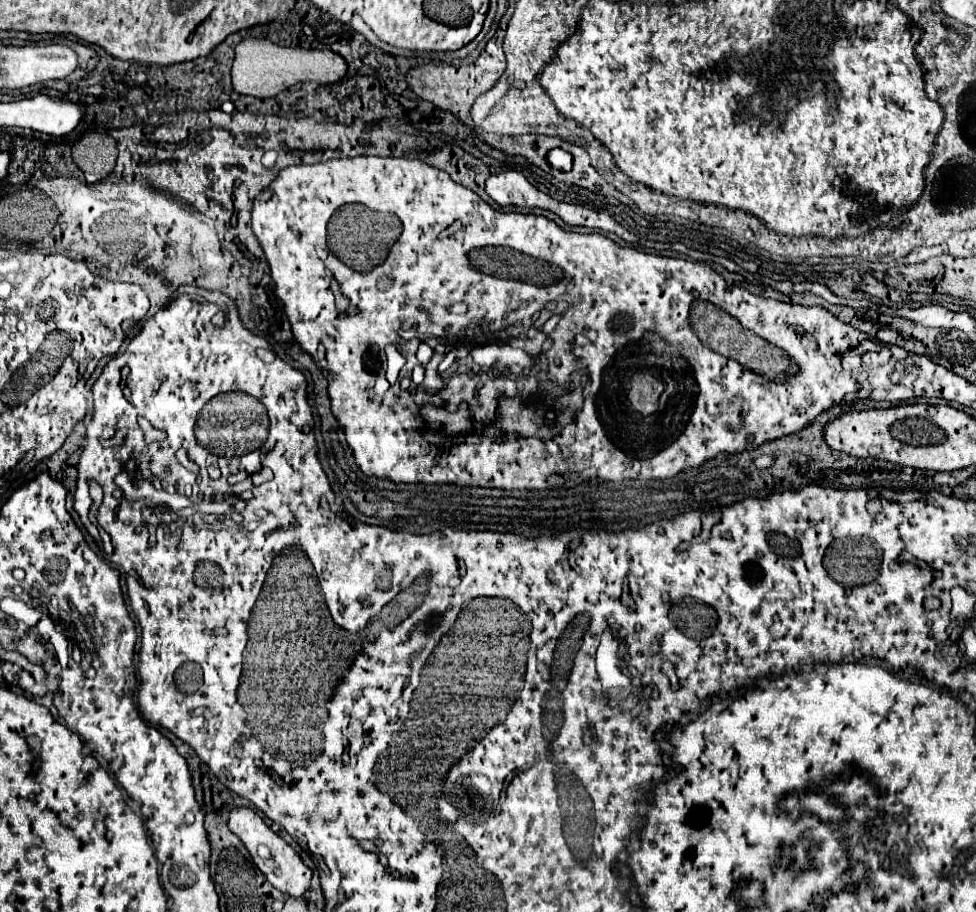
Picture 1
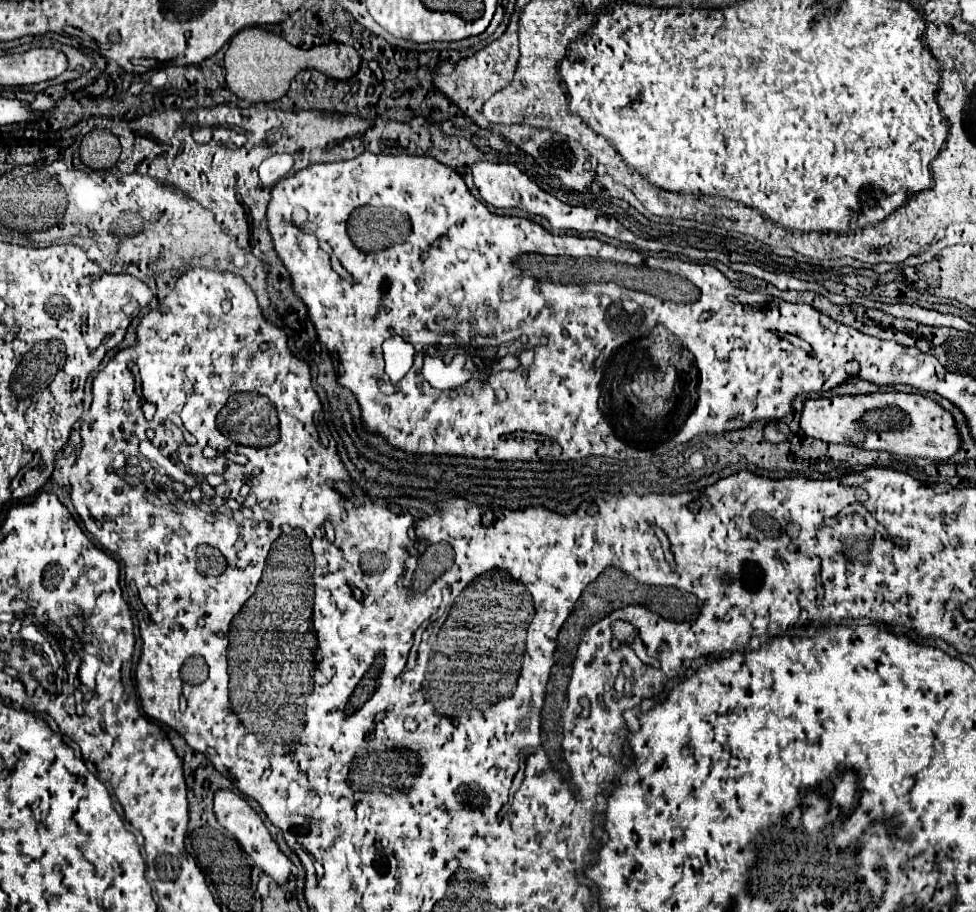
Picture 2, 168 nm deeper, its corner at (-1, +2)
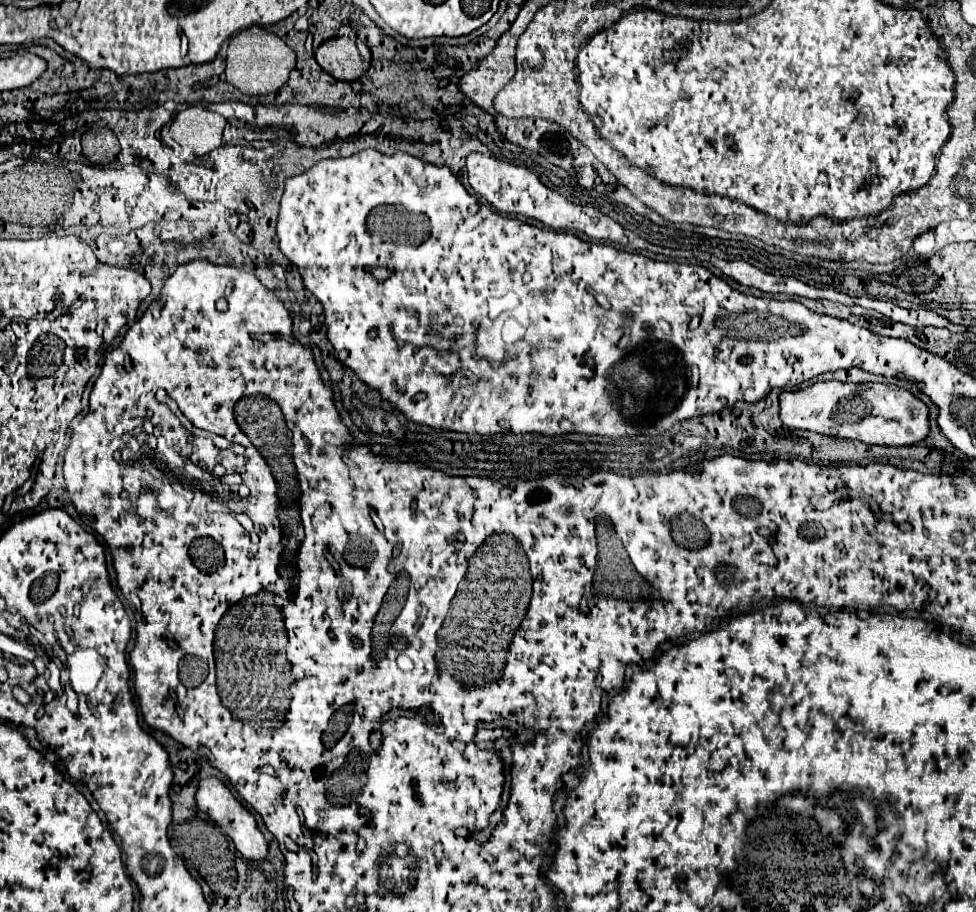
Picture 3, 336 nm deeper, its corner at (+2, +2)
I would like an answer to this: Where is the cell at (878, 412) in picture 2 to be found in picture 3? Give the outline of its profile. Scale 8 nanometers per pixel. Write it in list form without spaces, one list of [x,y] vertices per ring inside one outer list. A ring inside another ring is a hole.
[[[817,381],[805,389],[783,391],[779,395],[779,417],[789,429],[805,429],[821,435],[855,439],[869,445],[911,445],[929,433],[929,409],[909,391],[885,383],[843,383],[843,381]]]

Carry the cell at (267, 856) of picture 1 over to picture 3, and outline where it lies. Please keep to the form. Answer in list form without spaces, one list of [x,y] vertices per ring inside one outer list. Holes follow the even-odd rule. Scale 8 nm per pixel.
[[[205,777],[199,781],[197,785],[197,793],[195,793],[195,803],[197,807],[207,813],[235,843],[235,849],[249,861],[263,861],[267,857],[267,841],[263,837],[263,833],[257,829],[255,817],[231,795],[231,791],[225,787],[223,781],[219,781],[217,777]]]

